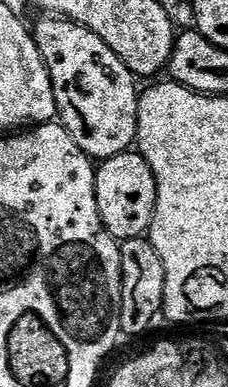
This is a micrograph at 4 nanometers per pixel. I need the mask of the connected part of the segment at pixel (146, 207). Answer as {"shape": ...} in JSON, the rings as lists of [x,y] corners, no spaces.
{"shape":[[[131,149],[105,160],[97,168],[94,180],[100,217],[111,237],[119,241],[143,238],[150,230],[156,205],[156,177],[144,156]]]}

